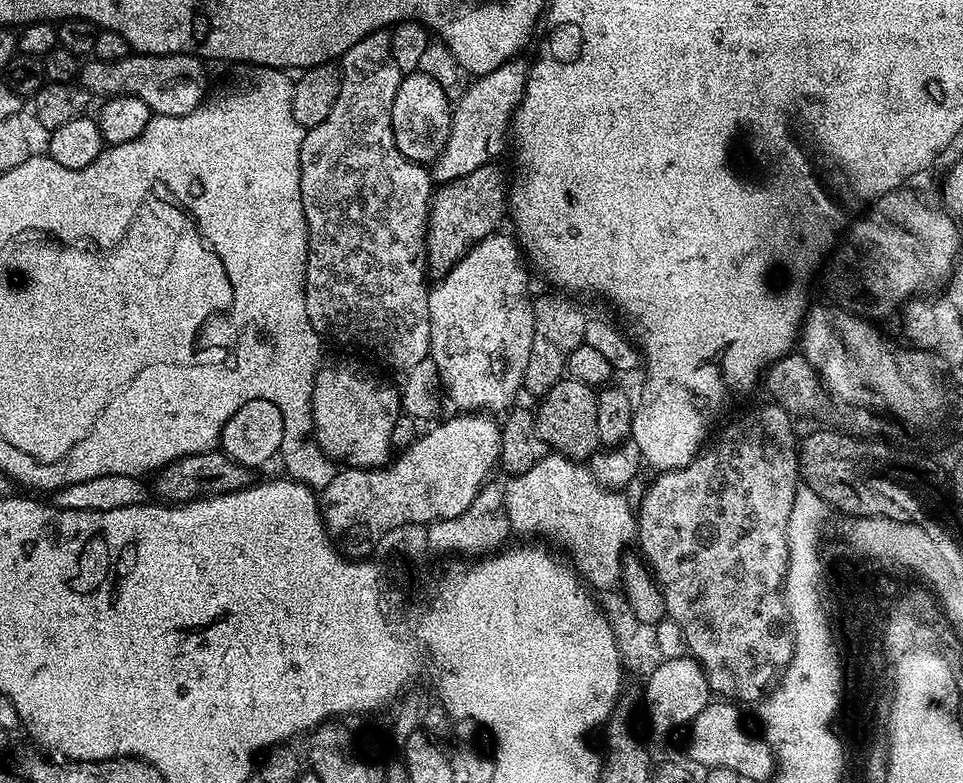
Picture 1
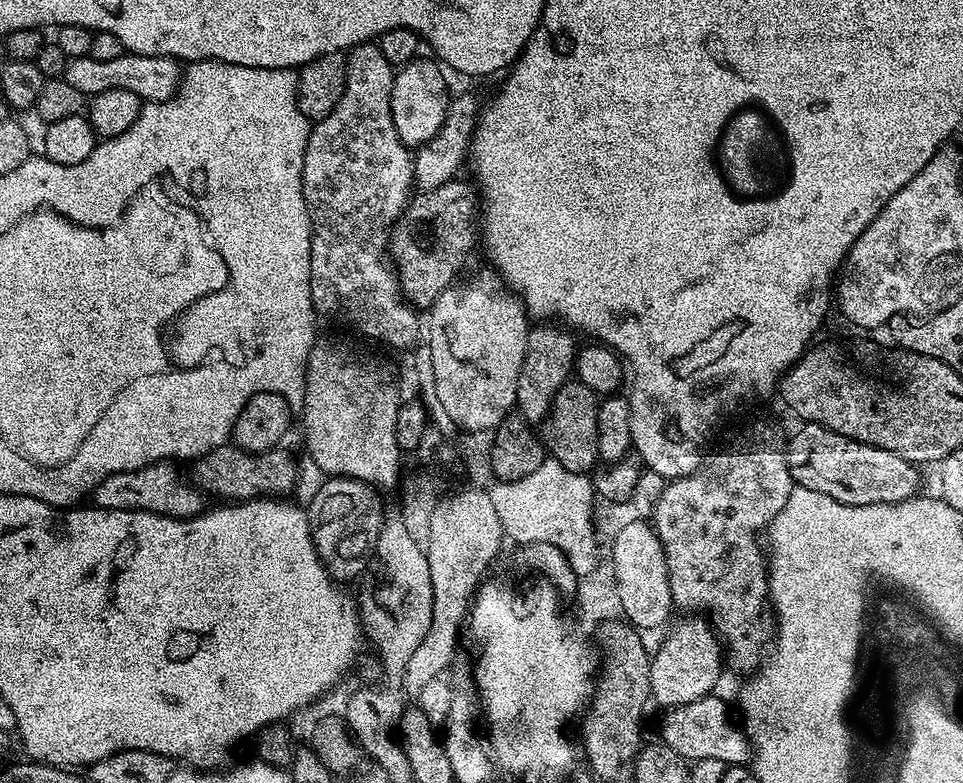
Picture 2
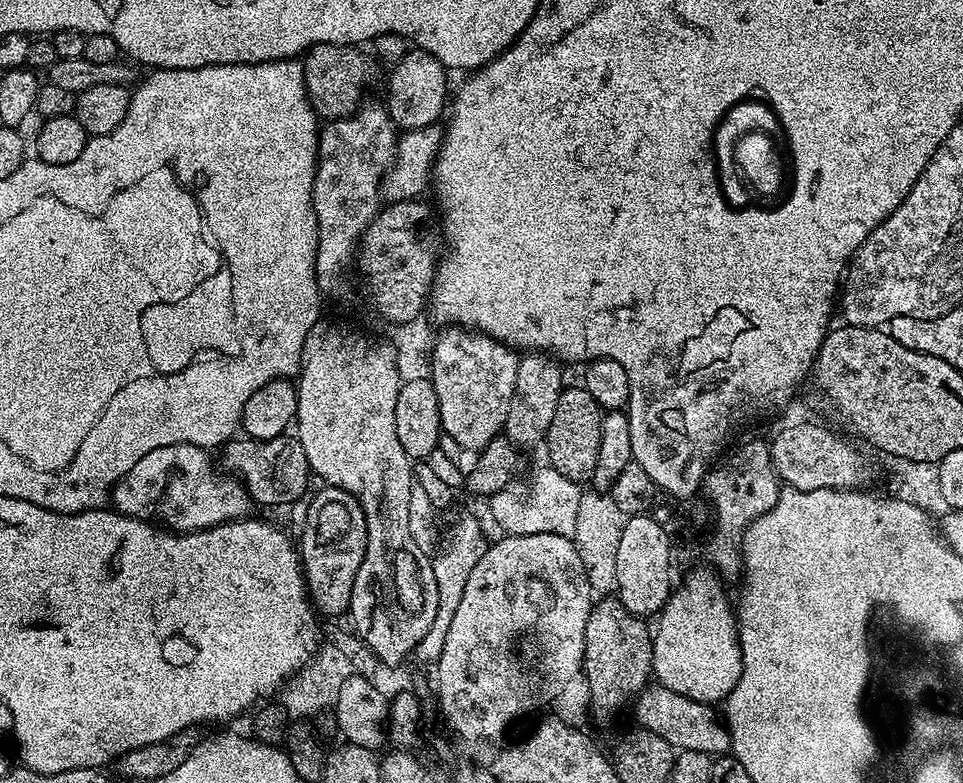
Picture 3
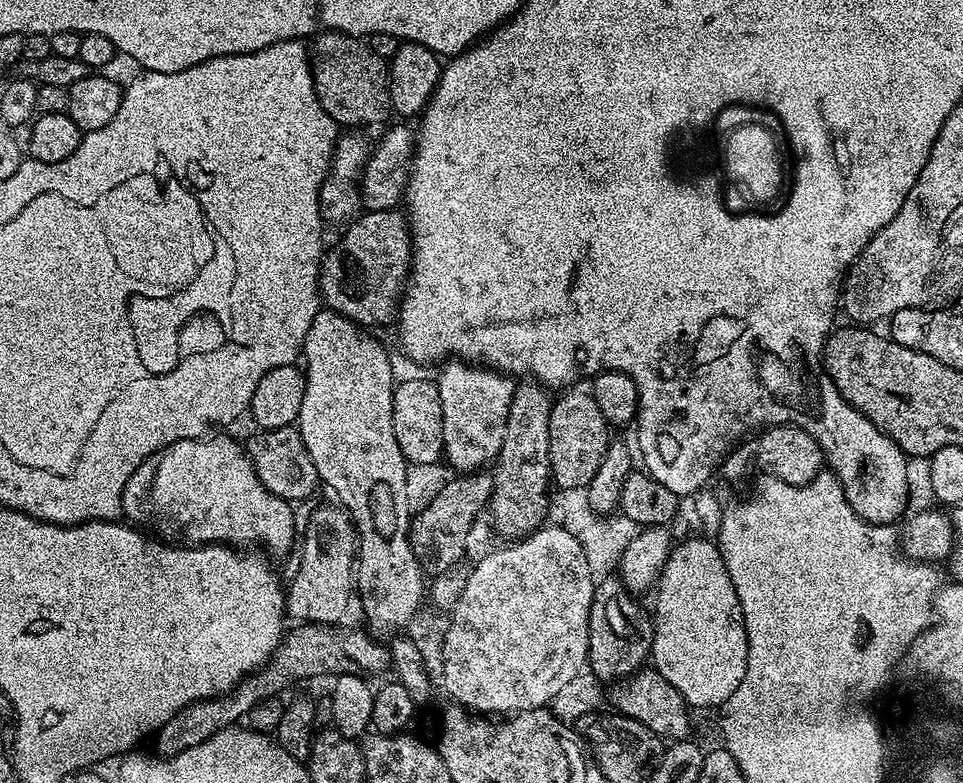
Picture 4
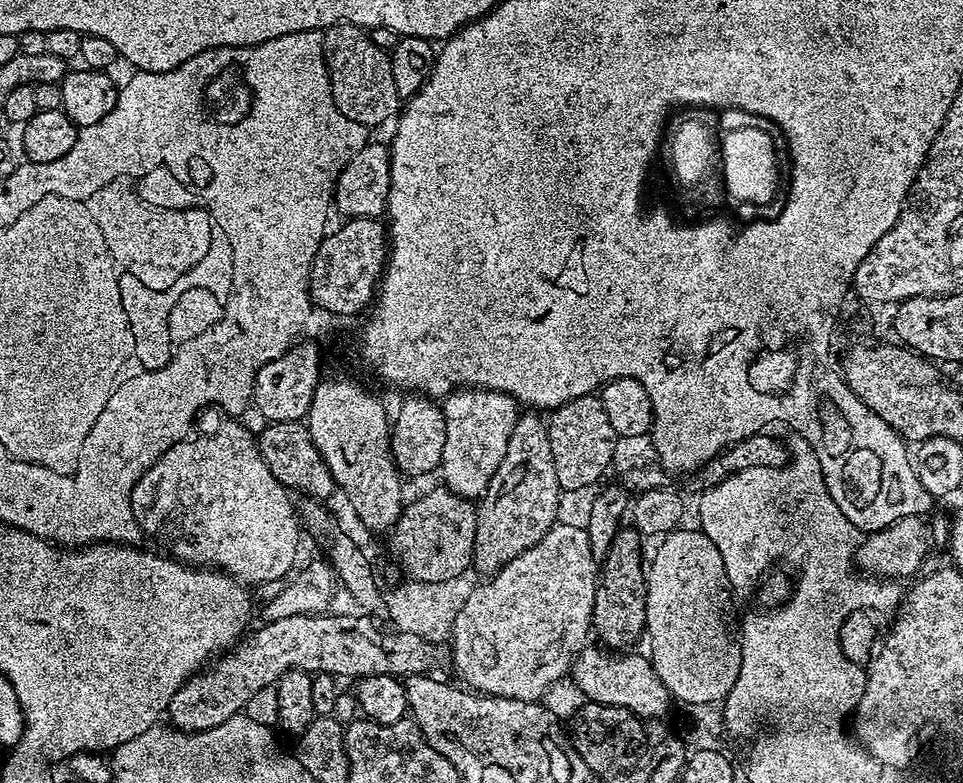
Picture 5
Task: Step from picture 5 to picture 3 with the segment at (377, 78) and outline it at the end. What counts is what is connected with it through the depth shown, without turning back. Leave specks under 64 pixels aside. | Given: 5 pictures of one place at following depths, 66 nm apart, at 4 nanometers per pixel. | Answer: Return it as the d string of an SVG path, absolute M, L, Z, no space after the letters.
M313 44L303 57L303 78L308 100L323 119L340 119L352 115L361 105L360 100L369 80L369 57L359 47L349 44Z

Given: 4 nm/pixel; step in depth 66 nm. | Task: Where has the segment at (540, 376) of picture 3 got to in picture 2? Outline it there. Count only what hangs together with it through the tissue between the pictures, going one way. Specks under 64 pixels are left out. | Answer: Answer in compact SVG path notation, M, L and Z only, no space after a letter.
M538 324L528 331L526 357L518 376L515 409L533 426L543 423L553 398L573 373L578 344L575 344L570 335L572 334L569 331L556 324Z

